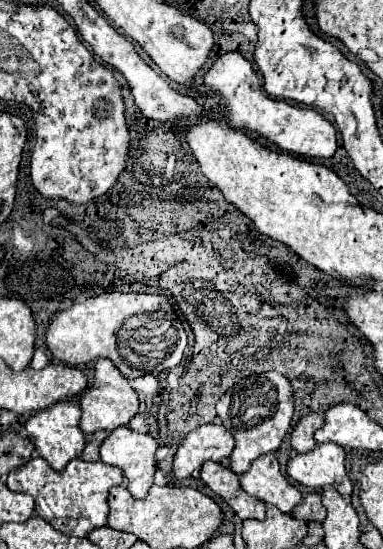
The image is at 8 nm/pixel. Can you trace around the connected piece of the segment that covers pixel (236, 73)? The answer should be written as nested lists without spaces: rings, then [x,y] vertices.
[[[225,53],[205,75],[205,87],[213,89],[219,97],[223,97],[227,105],[227,119],[231,127],[257,131],[261,137],[273,141],[279,149],[303,155],[303,157],[333,157],[337,151],[335,127],[315,109],[303,109],[289,105],[285,101],[275,101],[261,91],[259,77],[253,71],[251,63],[241,53]]]

